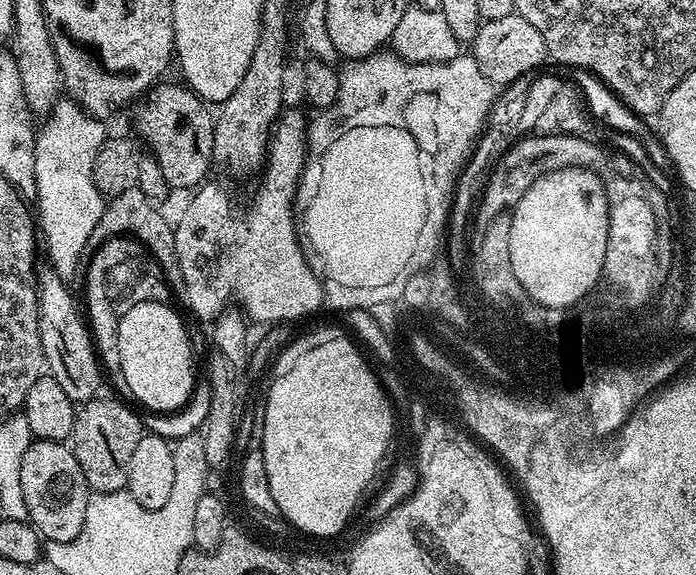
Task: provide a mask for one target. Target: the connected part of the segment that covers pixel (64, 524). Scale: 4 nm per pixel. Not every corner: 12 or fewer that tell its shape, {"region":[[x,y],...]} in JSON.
{"region":[[33,439],[21,470],[45,541],[82,530],[90,489],[71,447]]}

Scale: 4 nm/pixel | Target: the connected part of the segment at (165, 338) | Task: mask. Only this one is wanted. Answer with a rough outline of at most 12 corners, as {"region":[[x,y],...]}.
{"region":[[167,303],[128,307],[120,376],[153,413],[192,396],[194,349]]}

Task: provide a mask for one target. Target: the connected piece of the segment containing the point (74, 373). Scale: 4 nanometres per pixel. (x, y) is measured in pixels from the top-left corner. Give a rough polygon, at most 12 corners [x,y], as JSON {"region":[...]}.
{"region":[[57,272],[36,278],[47,371],[74,402],[93,399],[102,364]]}

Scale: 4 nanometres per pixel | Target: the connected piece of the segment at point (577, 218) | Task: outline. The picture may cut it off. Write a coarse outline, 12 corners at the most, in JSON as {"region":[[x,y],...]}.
{"region":[[597,173],[542,174],[511,209],[515,283],[569,308],[600,282]]}

